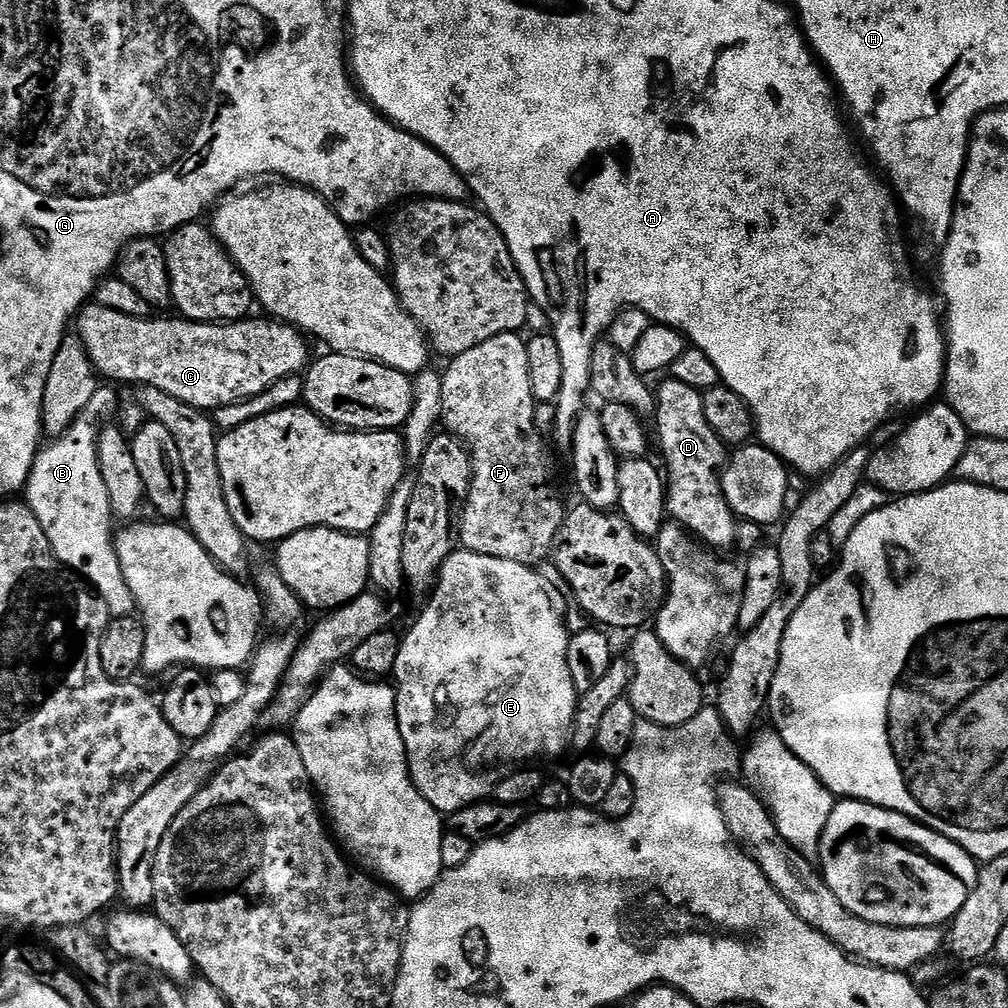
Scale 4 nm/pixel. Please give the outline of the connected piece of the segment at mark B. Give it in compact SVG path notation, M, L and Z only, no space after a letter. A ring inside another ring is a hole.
M113 385L97 387L87 406L86 414L75 420L63 435L55 437L37 453L31 476L25 484L24 500L39 525L42 526L52 552L68 567L87 578L97 590L109 615L116 619L135 611L135 600L117 558L112 524L112 507L107 497L106 484L98 466L98 424L92 415L100 418L119 413L120 401Z

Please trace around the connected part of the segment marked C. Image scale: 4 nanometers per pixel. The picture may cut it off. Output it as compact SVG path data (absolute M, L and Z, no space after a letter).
M88 302L75 317L74 332L76 328L77 334L80 335L77 336L79 344L91 358L92 365L101 377L109 376L109 381L121 380L124 384L136 384L135 386L149 384L158 390L166 390L170 398L178 398L178 402L186 402L201 410L215 410L262 394L282 378L300 376L310 363L307 344L309 341L293 325L275 318L245 318L235 322L175 319L143 320L95 302Z

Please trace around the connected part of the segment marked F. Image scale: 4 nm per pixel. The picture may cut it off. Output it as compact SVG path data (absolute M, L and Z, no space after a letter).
M503 332L451 357L447 361L448 369L442 372L440 419L443 427L448 427L445 429L451 435L463 440L472 454L472 485L460 514L459 543L470 552L539 566L553 555L557 547L566 507L559 494L551 488L556 476L556 460L544 441L547 440L545 433L538 431L534 422L537 400L531 393L527 343L522 337L514 332Z

